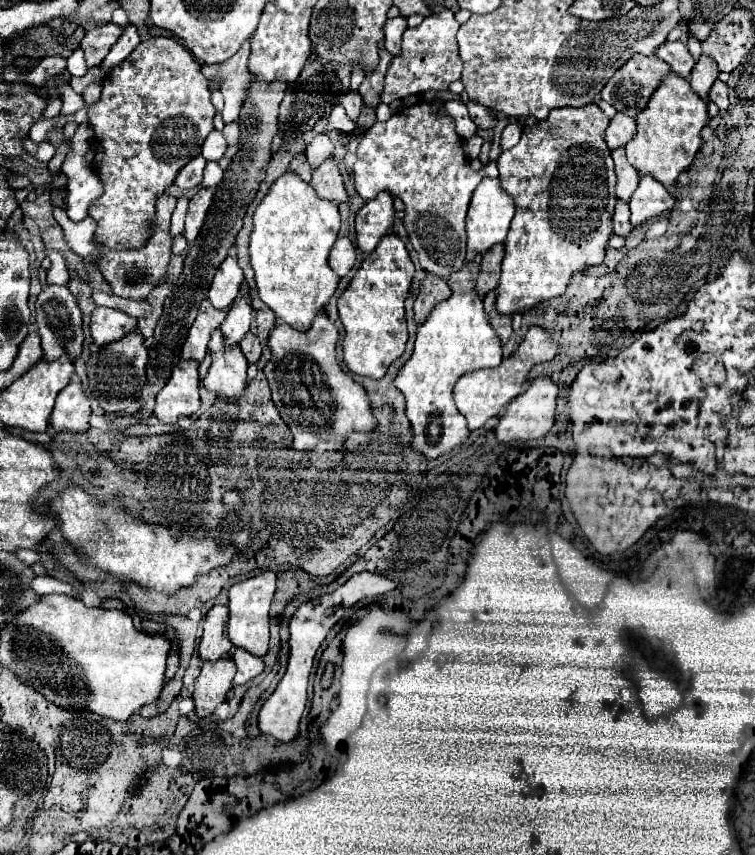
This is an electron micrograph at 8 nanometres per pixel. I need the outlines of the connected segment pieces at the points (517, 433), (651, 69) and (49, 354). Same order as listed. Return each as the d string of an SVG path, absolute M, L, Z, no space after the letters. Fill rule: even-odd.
M534 378L526 392L522 392L518 398L514 398L506 412L498 418L496 426L496 438L500 442L512 442L512 440L530 440L530 438L542 438L554 424L556 416L556 396L558 386L550 382L550 378Z
M634 54L634 58L630 58L622 68L618 68L618 72L614 72L614 76L602 88L600 96L618 112L636 118L636 114L646 108L650 94L656 90L660 78L668 70L670 66L666 66L666 62L654 54Z
M46 286L36 300L36 332L42 338L42 350L46 360L58 358L64 350L74 360L82 352L82 312L76 304L76 298L66 286Z

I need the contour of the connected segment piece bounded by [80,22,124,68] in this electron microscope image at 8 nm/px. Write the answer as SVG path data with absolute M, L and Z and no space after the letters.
M112 22L110 24L104 24L104 26L96 26L96 28L92 28L92 30L86 32L86 36L82 38L80 48L84 50L88 68L98 66L106 58L108 50L122 36L122 32L124 32L124 28L122 26L116 26Z

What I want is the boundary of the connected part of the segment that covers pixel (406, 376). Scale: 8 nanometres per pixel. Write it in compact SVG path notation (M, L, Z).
M482 254L466 262L462 270L450 274L448 286L452 288L452 296L440 302L440 306L434 306L428 318L418 324L414 352L394 378L394 386L406 398L406 416L414 430L412 448L428 458L438 458L450 452L470 434L466 420L458 414L452 402L452 388L458 378L472 370L496 368L502 362L502 342L498 334L494 334L482 308L482 298L476 292L480 260Z

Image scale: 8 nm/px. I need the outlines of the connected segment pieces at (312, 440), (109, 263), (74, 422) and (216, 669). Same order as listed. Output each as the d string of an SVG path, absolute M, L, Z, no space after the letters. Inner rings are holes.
M324 312L314 316L314 322L306 332L298 332L280 322L270 334L268 348L272 358L264 366L264 374L272 390L272 400L278 406L282 420L292 430L292 446L296 450L316 454L340 450L350 432L372 430L376 424L364 388L336 364L336 342L338 328Z
M162 194L162 198L158 198L156 216L154 216L154 222L152 222L152 234L142 248L136 248L136 250L106 248L106 244L102 244L94 238L94 248L98 250L98 262L94 262L94 266L102 272L104 280L110 284L112 294L116 294L120 298L130 298L130 300L146 300L148 294L160 284L160 280L166 274L170 256L172 256L170 216L172 216L174 208L176 208L176 198L174 196Z
M68 384L56 396L56 404L50 416L50 424L54 430L72 430L82 432L88 430L90 402L82 392L80 384Z
M220 658L216 662L204 662L202 672L194 684L192 700L196 704L194 712L204 718L214 712L214 708L226 700L232 678L236 674L236 666L232 658Z

